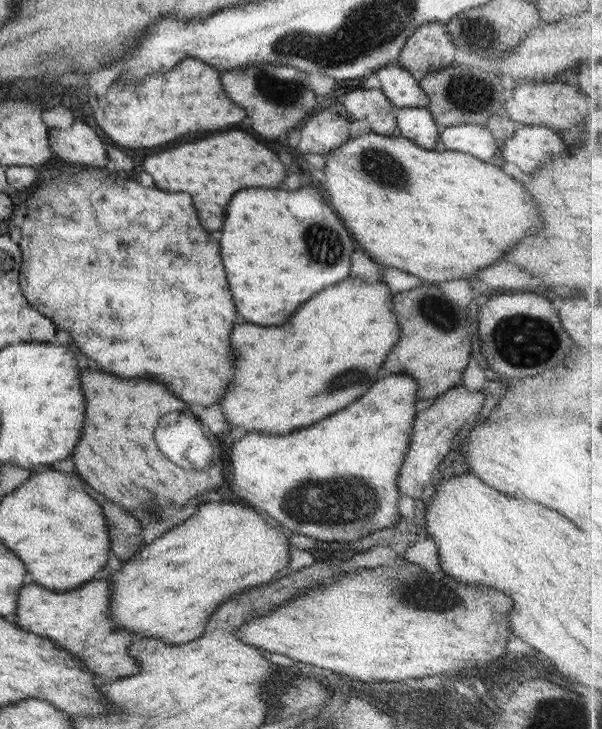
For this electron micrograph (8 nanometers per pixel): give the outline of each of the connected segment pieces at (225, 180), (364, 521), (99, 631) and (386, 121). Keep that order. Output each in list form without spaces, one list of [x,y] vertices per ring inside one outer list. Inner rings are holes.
[[[232,130],[232,132],[220,132],[220,134],[212,134],[204,140],[198,140],[198,142],[186,142],[186,144],[180,144],[176,148],[170,148],[170,150],[164,150],[164,152],[158,152],[154,156],[148,156],[144,158],[144,170],[148,174],[152,174],[154,182],[156,182],[156,188],[162,188],[164,192],[186,192],[186,194],[192,194],[192,200],[196,204],[196,210],[198,210],[198,218],[200,218],[200,224],[204,226],[204,230],[208,232],[214,232],[214,230],[222,230],[222,222],[224,222],[224,210],[230,202],[230,198],[242,190],[242,188],[278,188],[280,182],[284,180],[286,176],[286,166],[278,160],[276,152],[268,150],[264,144],[256,142],[250,134],[242,132],[242,130]]]
[[[390,374],[372,384],[370,392],[362,394],[356,402],[352,402],[352,406],[330,418],[320,420],[314,426],[274,436],[258,432],[246,433],[240,440],[233,442],[230,448],[230,492],[242,498],[247,506],[256,508],[267,518],[272,516],[296,534],[304,534],[324,542],[350,542],[382,528],[394,527],[394,524],[402,520],[398,514],[398,499],[401,494],[396,481],[400,473],[398,470],[408,451],[412,425],[418,413],[416,393],[416,380]]]
[[[104,580],[88,582],[78,590],[50,592],[42,586],[28,584],[20,588],[16,602],[16,624],[32,634],[49,638],[56,646],[74,654],[82,664],[104,681],[132,676],[140,670],[140,664],[128,654],[128,640],[132,634],[120,630],[108,618],[108,584]]]
[[[356,88],[348,94],[343,94],[340,101],[344,108],[347,108],[351,120],[366,119],[373,133],[397,135],[397,116],[401,108],[394,106],[379,88]]]

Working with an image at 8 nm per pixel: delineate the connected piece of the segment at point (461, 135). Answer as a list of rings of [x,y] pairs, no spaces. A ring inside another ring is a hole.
[[[460,125],[440,129],[440,143],[446,150],[465,152],[484,160],[495,163],[494,154],[501,149],[502,142],[484,126]]]

